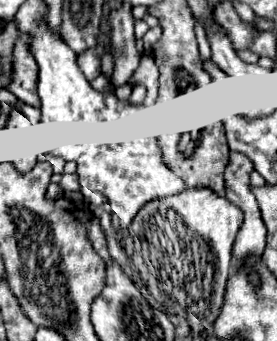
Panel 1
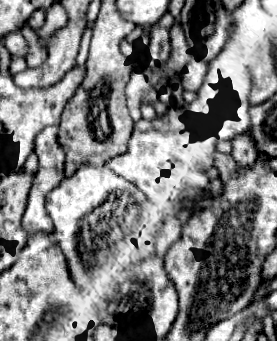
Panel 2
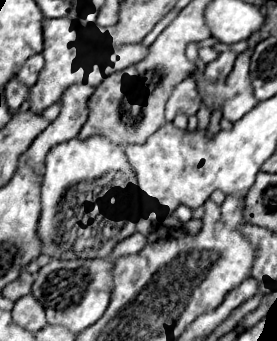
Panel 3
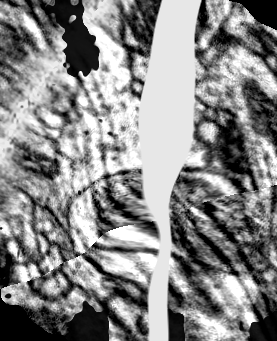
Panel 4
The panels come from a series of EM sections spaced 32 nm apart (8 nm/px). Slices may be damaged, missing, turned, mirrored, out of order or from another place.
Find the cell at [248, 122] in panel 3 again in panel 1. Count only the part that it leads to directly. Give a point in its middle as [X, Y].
[114, 158]

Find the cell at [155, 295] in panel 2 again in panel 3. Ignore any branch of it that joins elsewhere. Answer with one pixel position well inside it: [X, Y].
[74, 293]

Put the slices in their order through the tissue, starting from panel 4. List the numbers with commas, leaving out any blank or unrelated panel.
4, 1, 2, 3

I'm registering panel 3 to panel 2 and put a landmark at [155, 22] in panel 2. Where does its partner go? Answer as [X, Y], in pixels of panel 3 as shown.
[229, 42]

